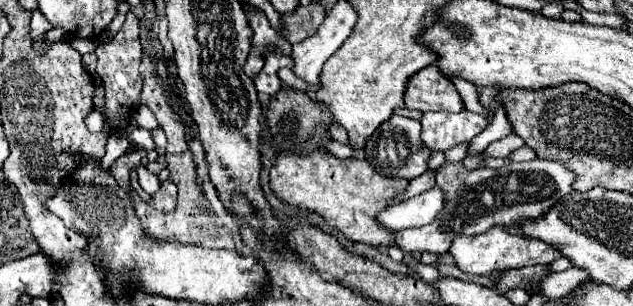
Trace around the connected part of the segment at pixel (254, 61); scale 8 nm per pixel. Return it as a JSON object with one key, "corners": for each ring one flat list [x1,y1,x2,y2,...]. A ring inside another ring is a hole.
{"corners":[[251,53,249,57,247,57,247,63,245,63,245,67,243,67,243,71,245,71,245,75,247,77,257,77,257,73,261,71,261,67,263,67,263,57,261,55,257,55,257,53]]}

